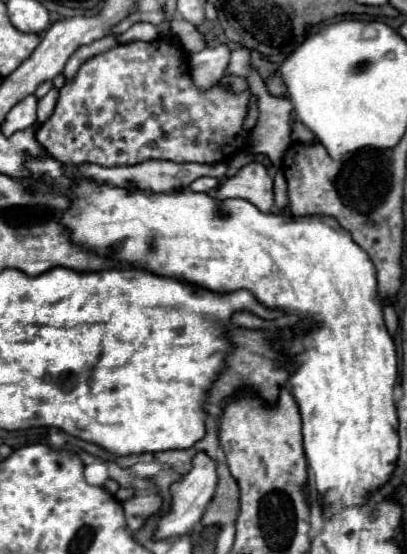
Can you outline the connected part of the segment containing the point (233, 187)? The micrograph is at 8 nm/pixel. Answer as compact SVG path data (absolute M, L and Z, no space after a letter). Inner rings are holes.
M251 162L243 166L235 176L227 178L215 192L213 198L217 202L229 198L245 198L261 212L271 214L275 200L273 200L273 178L267 174L265 166L259 162Z

